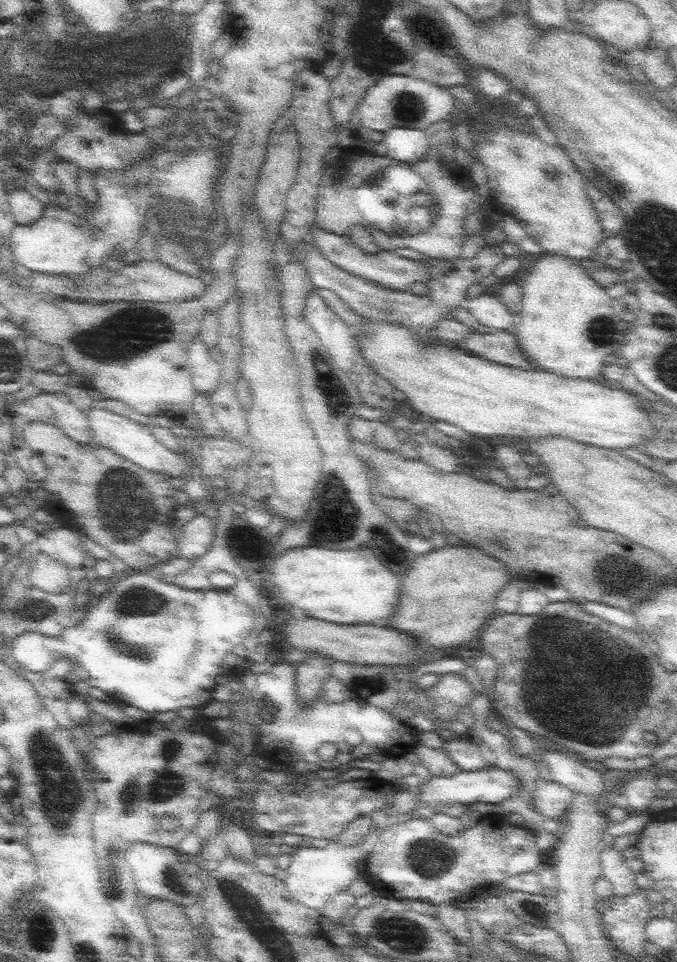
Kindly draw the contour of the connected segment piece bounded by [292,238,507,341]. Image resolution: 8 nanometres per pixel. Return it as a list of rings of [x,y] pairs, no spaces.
[[[308,238],[297,244],[293,256],[307,264],[311,279],[316,288],[327,288],[338,294],[354,313],[376,322],[395,322],[409,328],[412,335],[418,335],[422,341],[434,339],[434,330],[440,322],[448,318],[452,308],[465,305],[473,292],[466,292],[470,286],[476,286],[480,278],[493,274],[494,268],[507,256],[502,248],[485,244],[474,257],[463,259],[461,256],[454,261],[428,258],[428,268],[431,275],[428,279],[428,294],[416,295],[408,291],[385,289],[377,283],[370,282],[360,276],[340,268],[328,260],[322,251]]]

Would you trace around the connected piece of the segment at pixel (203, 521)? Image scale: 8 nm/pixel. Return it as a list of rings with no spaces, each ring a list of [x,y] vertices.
[[[200,512],[188,521],[182,532],[178,556],[196,562],[211,550],[216,538],[216,520]]]

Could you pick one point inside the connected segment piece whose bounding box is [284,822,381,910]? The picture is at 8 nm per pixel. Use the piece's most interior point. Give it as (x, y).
(315, 874)

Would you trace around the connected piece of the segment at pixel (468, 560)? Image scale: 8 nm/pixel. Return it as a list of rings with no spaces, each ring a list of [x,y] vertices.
[[[447,545],[420,556],[401,580],[400,599],[391,627],[419,640],[426,651],[458,648],[470,642],[497,614],[496,597],[514,582],[508,566],[483,549]]]

